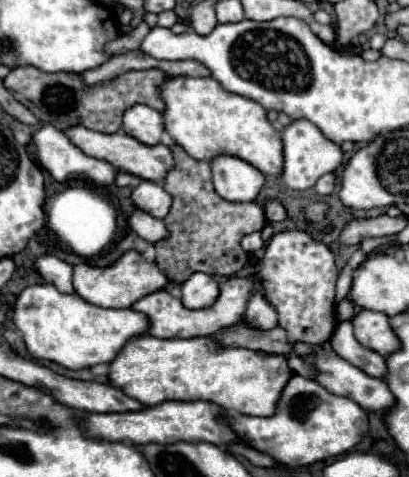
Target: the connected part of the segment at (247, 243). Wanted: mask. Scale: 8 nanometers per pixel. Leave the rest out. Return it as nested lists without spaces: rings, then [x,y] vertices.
[[[255,232],[255,234],[245,236],[245,238],[241,240],[241,246],[243,246],[243,250],[245,250],[245,252],[255,252],[255,250],[259,250],[259,248],[263,246],[261,234],[259,234],[259,232]]]

